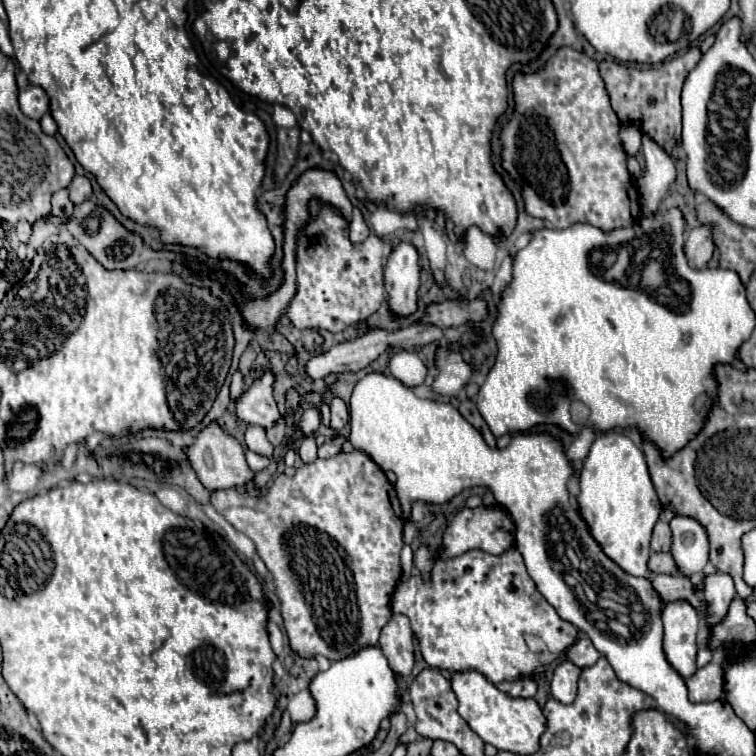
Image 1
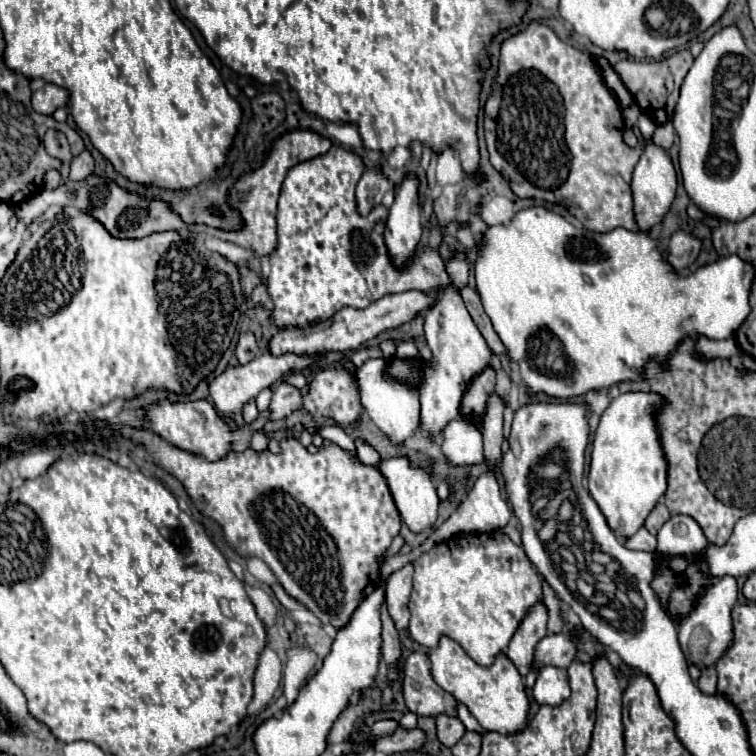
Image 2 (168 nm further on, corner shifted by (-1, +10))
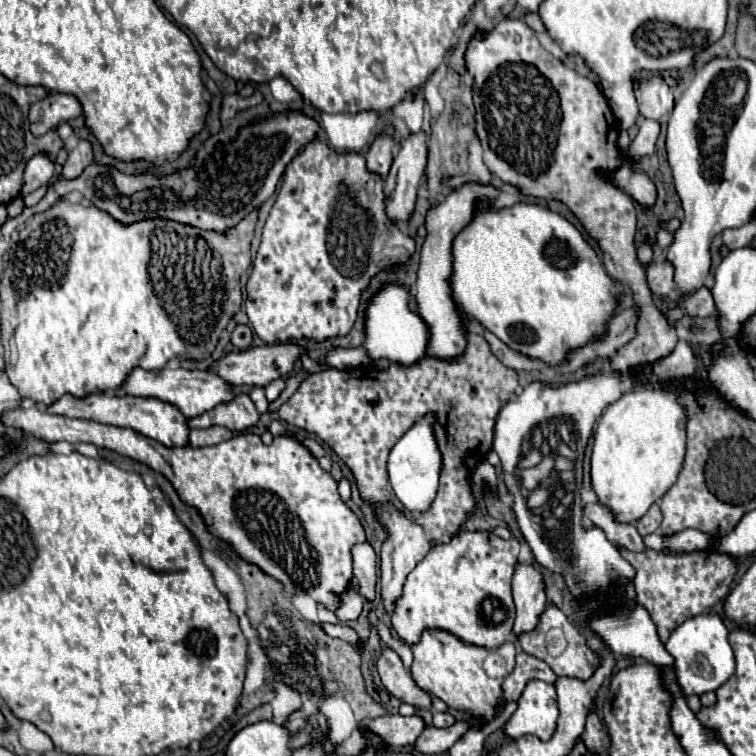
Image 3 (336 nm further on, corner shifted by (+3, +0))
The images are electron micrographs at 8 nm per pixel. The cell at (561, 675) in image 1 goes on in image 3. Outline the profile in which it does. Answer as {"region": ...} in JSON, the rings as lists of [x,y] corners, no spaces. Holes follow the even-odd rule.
{"region":[[[532,679],[518,699],[518,707],[504,725],[504,735],[510,741],[520,739],[522,735],[536,735],[542,741],[548,741],[556,729],[558,703],[556,689],[550,683]]]}

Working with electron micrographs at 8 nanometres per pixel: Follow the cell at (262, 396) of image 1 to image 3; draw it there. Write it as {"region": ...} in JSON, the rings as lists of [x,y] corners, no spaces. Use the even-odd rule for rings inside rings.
{"region":[[[136,367],[134,371],[130,371],[130,375],[126,377],[124,385],[118,387],[118,393],[122,391],[124,387],[124,393],[126,395],[134,395],[134,397],[154,397],[154,399],[160,399],[164,403],[170,403],[174,407],[178,407],[184,417],[196,417],[196,415],[202,415],[210,409],[214,409],[218,403],[224,403],[224,401],[230,401],[234,397],[230,385],[220,379],[216,373],[210,373],[210,371],[190,371],[190,369],[168,369],[164,367],[160,373],[154,373],[154,371],[146,371],[142,367]]]}

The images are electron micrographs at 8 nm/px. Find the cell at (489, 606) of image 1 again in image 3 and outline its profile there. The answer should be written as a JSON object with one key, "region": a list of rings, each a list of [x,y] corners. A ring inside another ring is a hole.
{"region":[[[460,531],[450,543],[436,545],[406,577],[402,595],[394,603],[390,617],[398,637],[414,645],[424,629],[444,629],[466,643],[498,649],[514,625],[510,579],[518,551],[516,539],[504,541],[490,531]]]}

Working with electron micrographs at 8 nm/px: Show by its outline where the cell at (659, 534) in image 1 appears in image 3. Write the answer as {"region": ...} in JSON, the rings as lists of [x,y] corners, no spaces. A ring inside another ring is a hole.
{"region":[[[654,503],[654,505],[646,511],[646,515],[642,515],[642,519],[636,521],[636,529],[638,529],[638,533],[644,537],[644,535],[650,535],[650,533],[656,533],[658,527],[660,527],[660,523],[662,523],[662,513],[660,513],[658,503]]]}

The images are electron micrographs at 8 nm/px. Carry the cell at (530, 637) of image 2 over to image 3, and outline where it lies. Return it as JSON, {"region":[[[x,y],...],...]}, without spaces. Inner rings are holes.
{"region":[[[518,561],[512,575],[512,593],[516,603],[514,633],[520,635],[524,631],[532,631],[546,607],[544,575],[534,565]]]}

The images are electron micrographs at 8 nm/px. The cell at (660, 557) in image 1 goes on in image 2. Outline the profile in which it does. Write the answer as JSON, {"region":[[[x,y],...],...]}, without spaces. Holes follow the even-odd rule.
{"region":[[[642,527],[634,537],[630,537],[624,545],[626,545],[628,549],[632,549],[632,551],[656,553],[656,537],[654,537],[654,535],[650,535],[644,527]]]}

